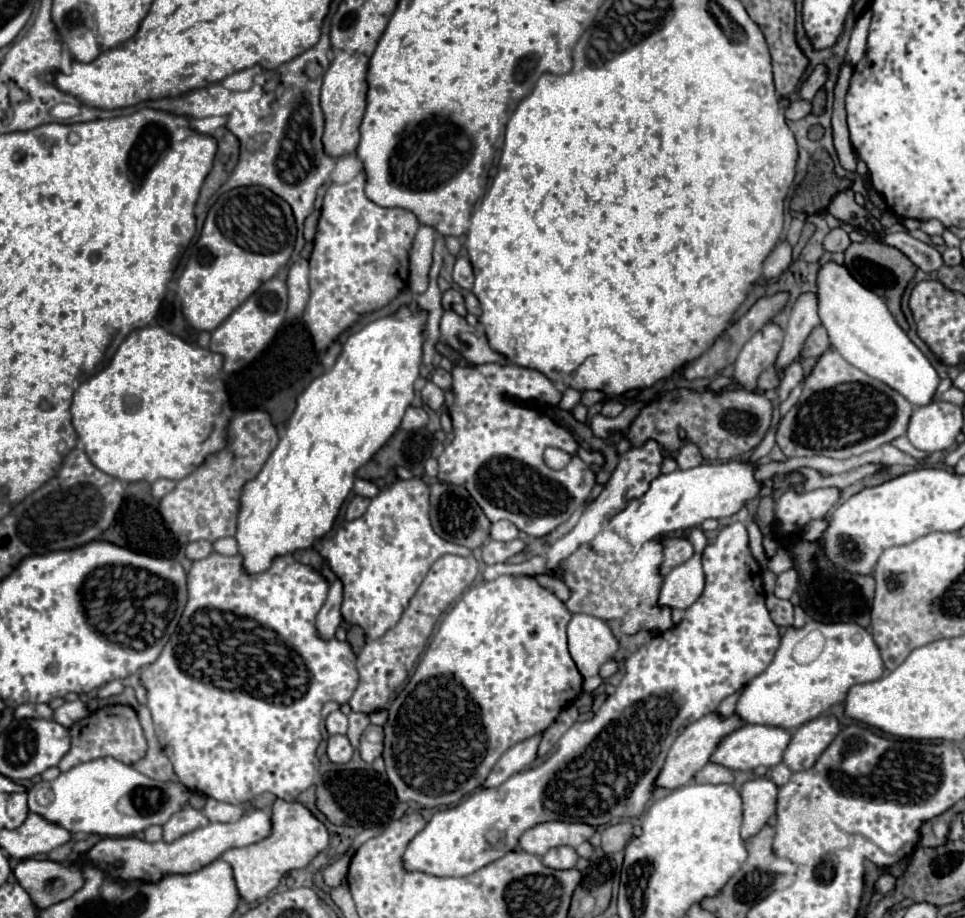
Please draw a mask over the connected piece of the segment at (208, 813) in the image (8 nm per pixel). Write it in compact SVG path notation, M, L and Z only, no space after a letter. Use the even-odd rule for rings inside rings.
M208 798L202 812L210 822L234 822L234 820L240 820L240 816L244 814L244 808Z

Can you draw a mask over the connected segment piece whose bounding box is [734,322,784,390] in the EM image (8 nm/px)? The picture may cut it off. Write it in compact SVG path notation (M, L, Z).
M766 322L740 350L734 362L734 380L746 390L756 388L758 376L776 362L782 348L782 328L774 322Z

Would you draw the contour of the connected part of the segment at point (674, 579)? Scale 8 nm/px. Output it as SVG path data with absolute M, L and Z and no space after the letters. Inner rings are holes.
M700 528L688 532L688 540L694 546L694 556L684 564L676 566L664 580L660 592L660 604L670 604L670 608L688 608L694 600L700 598L704 590L704 570L702 570L702 550L708 544L708 538Z

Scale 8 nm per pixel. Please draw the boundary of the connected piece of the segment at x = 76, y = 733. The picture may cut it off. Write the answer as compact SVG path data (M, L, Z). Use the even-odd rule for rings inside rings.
M118 704L118 706L100 708L92 712L90 716L86 716L84 720L76 722L70 728L70 736L72 736L72 748L58 764L60 772L66 772L82 762L90 762L90 760L106 758L106 756L116 758L118 762L124 762L124 764L132 764L132 762L138 762L146 754L146 738L142 734L138 716L130 706Z

